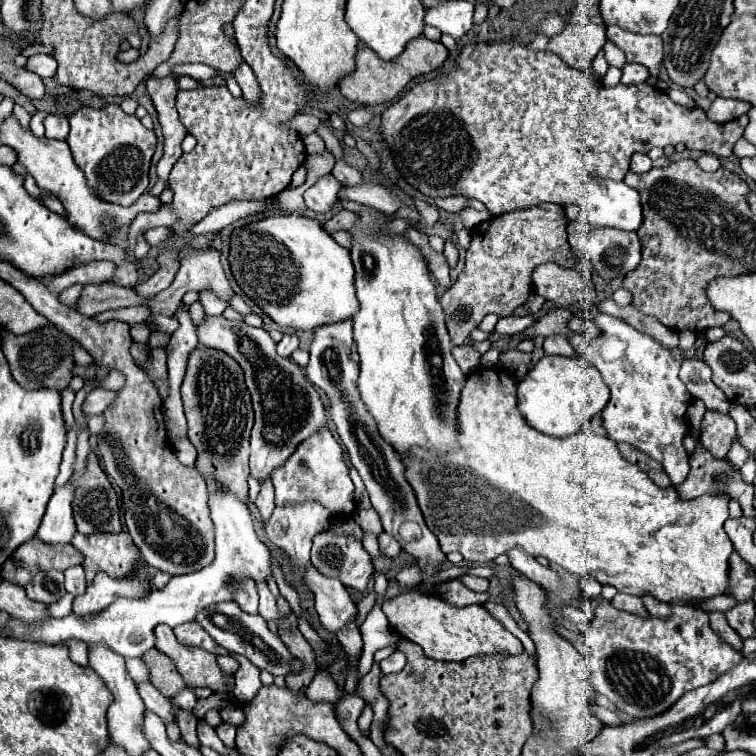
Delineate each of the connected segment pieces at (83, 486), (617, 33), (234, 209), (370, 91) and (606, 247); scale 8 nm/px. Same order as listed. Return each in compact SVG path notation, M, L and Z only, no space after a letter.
M89 453L87 457L87 473L77 481L75 489L75 501L73 501L73 513L77 531L83 535L91 535L97 531L107 533L121 533L121 521L119 521L119 505L117 505L117 493L105 475L105 471L99 465L99 459L95 453Z
M611 25L611 27L607 27L607 39L613 41L625 53L627 63L641 63L651 71L651 75L657 75L659 63L663 59L661 37L627 33L627 31Z
M267 199L267 201L259 201L259 203L251 203L251 201L232 201L228 204L221 205L213 209L203 221L195 223L187 233L191 235L205 235L205 233L219 233L221 229L225 229L227 225L235 223L237 219L243 219L247 215L255 215L265 211L267 207L275 205L277 199Z
M423 35L409 41L405 51L393 61L381 61L373 53L373 49L369 49L363 43L359 43L357 47L359 49L357 49L357 57L355 57L355 71L349 73L349 77L341 79L339 89L341 89L343 97L347 97L349 101L359 101L363 105L381 105L381 103L395 99L407 87L407 83L411 79L415 79L423 73L429 73L433 69L439 69L449 55L449 51L445 49L445 45L441 41L431 41L431 39L425 39Z
M591 229L587 237L585 257L603 279L625 277L641 261L637 233L625 233L623 229Z

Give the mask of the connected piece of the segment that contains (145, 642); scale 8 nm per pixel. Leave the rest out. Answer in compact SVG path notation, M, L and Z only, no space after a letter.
M207 477L207 489L209 489L209 509L211 509L211 519L215 525L215 543L219 545L215 551L215 561L207 565L201 571L189 573L189 575L177 575L171 577L171 581L165 585L161 591L151 591L147 597L141 599L117 599L113 605L103 609L101 613L95 615L85 615L77 617L75 613L55 619L41 619L33 623L25 623L21 619L9 617L3 631L7 631L11 637L21 639L21 641L33 641L33 643L45 643L45 645L57 645L69 639L79 639L87 645L109 645L113 653L119 653L123 659L127 657L137 657L141 659L149 649L155 644L155 625L165 623L169 627L177 627L181 623L193 621L195 615L219 601L231 601L231 579L243 579L251 577L253 581L267 581L271 577L271 553L269 547L257 537L253 529L253 517L247 509L247 505L239 499L233 497L223 485Z

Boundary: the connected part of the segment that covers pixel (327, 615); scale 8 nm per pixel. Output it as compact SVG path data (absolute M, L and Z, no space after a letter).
M313 567L307 569L305 581L315 593L315 609L327 631L337 635L349 625L349 621L357 617L357 605L353 603L351 595L341 585L341 581L325 577Z

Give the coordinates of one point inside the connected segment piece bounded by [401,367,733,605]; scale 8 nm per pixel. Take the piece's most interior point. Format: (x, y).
(576, 501)

